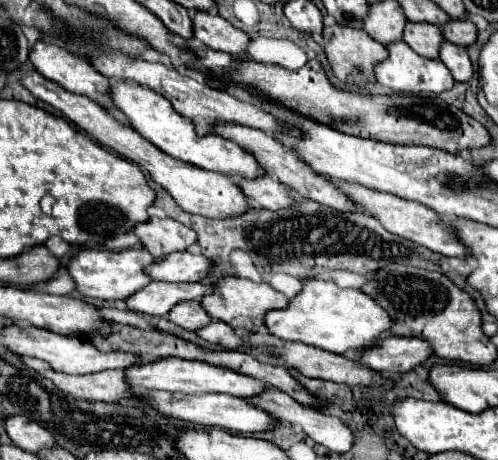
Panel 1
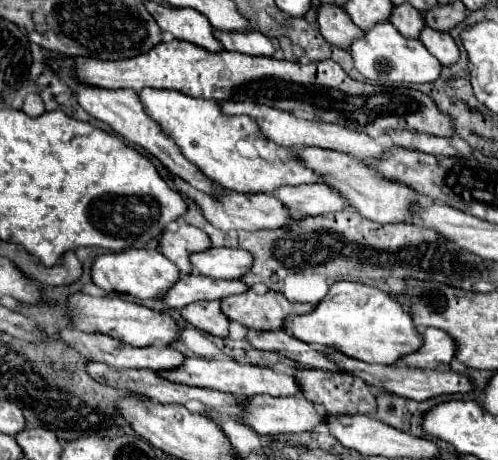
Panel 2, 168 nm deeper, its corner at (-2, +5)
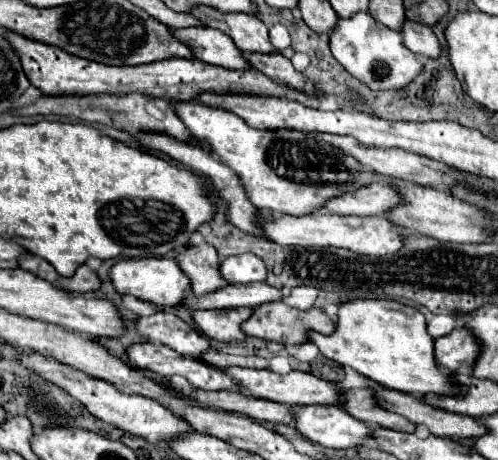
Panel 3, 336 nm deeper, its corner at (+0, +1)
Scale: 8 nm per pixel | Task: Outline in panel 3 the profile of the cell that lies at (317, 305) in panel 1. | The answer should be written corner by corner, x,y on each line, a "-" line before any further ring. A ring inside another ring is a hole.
353,300
339,306
337,330
329,336
311,334
321,354
341,366
349,366
375,380
383,388
415,396
455,396
459,384
455,376
443,374
435,360
435,340
427,334
425,316
395,300

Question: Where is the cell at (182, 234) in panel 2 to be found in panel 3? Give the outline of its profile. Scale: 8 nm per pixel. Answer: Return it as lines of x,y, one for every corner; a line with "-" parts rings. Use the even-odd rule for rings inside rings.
209,244
193,246
185,254
179,254
177,262
179,262
181,270
189,276
193,294
197,294
197,296
217,292
229,284
229,282
225,282
225,278
219,272
221,262
219,262
217,250

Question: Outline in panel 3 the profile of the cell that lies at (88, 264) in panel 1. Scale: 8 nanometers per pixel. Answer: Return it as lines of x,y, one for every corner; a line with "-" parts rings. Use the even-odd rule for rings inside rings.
143,258
143,260
119,260
111,268
111,280
119,294
131,294
139,300
155,306
179,306
191,292
189,278
179,268
175,258

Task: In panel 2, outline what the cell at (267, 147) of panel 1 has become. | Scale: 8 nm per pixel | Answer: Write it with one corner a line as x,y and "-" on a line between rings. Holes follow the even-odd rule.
305,146
305,148
295,148
295,154
303,166
313,170
317,176
321,176
321,182
327,186
339,190
339,194
345,198
345,202
357,210
361,216
373,220
373,222
405,222
409,220
407,214
407,202
415,202
415,192
403,184
397,182
385,182
373,168
369,168
363,160
351,158
349,154
337,152
337,150
327,150
327,148
317,148
317,146

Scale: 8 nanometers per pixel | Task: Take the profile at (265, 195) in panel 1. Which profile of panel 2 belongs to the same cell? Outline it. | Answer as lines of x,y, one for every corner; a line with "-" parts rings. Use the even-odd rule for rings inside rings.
299,184
299,186
281,186
275,196
293,216
317,216
335,210
347,208
347,202
339,196
337,190
327,184

